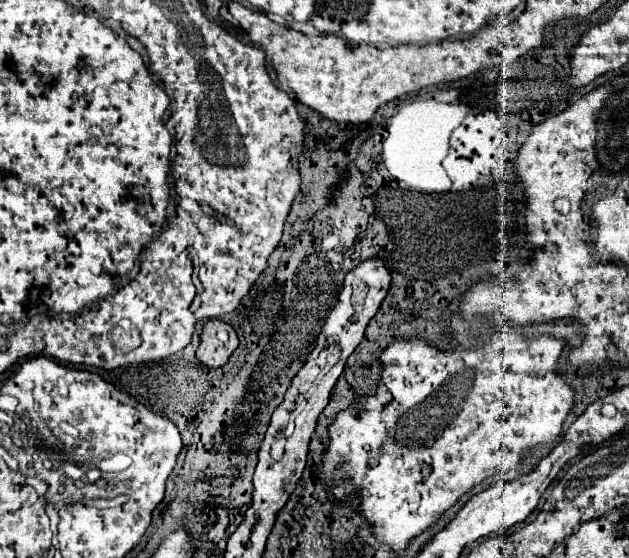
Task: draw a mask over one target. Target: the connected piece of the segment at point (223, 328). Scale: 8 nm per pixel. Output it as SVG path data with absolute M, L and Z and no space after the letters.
M209 320L201 330L201 344L197 360L207 368L221 368L227 364L233 350L239 346L235 330L223 320Z

